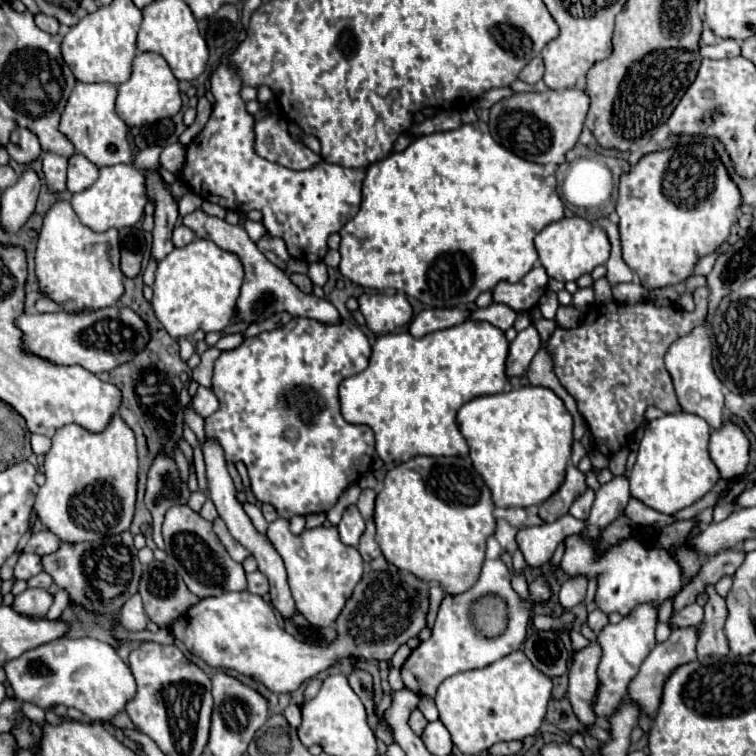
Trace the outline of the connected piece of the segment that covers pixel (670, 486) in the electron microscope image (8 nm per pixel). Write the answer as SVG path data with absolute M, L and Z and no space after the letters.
M663 414L645 426L637 460L631 470L631 496L661 514L675 514L703 498L719 480L719 470L709 456L709 424L695 414Z

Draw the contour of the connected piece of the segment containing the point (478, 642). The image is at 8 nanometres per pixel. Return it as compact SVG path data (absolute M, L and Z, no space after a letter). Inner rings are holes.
M485 560L475 586L471 586L467 592L457 594L457 596L445 594L445 598L439 606L439 612L437 612L437 620L435 620L431 638L427 642L421 642L411 652L411 656L405 660L405 664L401 666L401 678L403 678L405 688L419 696L435 698L435 692L445 678L449 678L457 672L463 672L463 670L485 668L485 666L497 662L499 658L519 650L527 636L527 626L531 622L533 608L539 604L545 604L551 596L553 596L553 588L551 588L549 580L541 574L533 582L529 582L529 600L523 600L511 588L511 574L509 574L507 566L501 560ZM489 592L499 594L501 598L505 598L509 602L509 624L507 624L507 630L499 638L485 638L485 636L477 634L469 620L473 600L477 600L479 596L489 594Z

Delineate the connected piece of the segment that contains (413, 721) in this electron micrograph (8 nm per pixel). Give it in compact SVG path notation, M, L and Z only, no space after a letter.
M415 710L415 712L411 714L411 718L409 718L409 726L411 726L411 730L413 730L417 736L421 736L421 732L425 730L425 724L429 724L429 722L425 720L425 716L423 716L419 710Z

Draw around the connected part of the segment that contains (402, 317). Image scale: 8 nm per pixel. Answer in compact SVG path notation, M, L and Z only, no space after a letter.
M361 294L357 298L359 310L365 316L367 328L375 334L389 334L413 318L413 306L409 304L405 294Z

